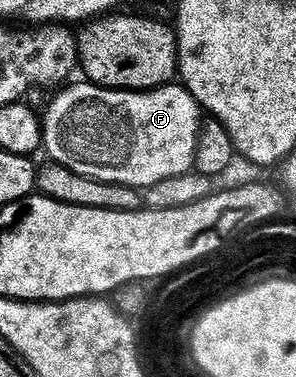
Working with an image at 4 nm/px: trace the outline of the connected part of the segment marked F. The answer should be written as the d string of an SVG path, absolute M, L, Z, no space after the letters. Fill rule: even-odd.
M169 83L159 89L143 91L104 89L101 85L83 84L69 84L64 87L69 89L61 88L61 93L49 103L48 110L43 110L42 149L52 156L49 158L55 164L70 167L70 171L95 181L130 185L141 191L149 189L154 183L162 183L162 179L174 179L178 175L193 172L202 110L192 92L184 88L183 84Z

